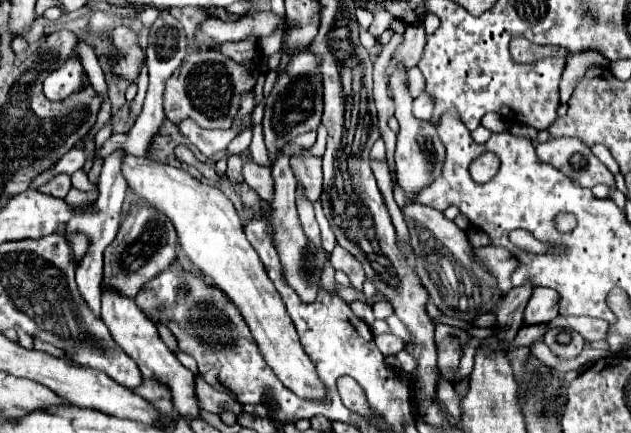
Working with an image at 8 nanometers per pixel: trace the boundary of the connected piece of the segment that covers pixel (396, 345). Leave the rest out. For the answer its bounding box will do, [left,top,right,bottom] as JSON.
[375,335,403,355]

